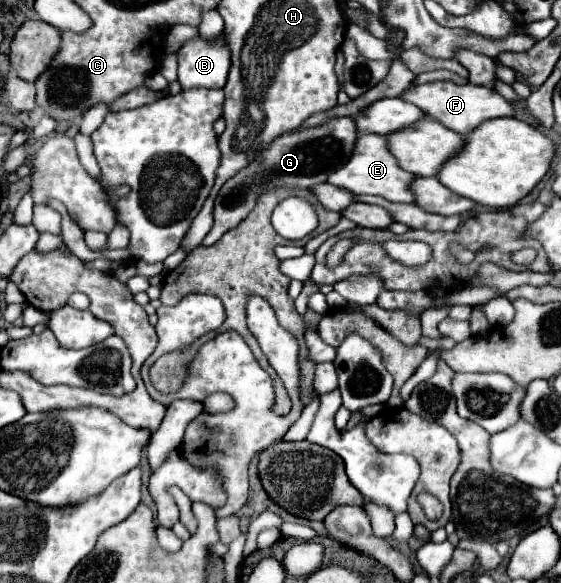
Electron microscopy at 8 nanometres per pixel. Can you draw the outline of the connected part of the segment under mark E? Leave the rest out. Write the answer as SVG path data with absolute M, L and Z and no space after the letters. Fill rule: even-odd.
M362 135L358 137L358 145L354 147L354 157L350 157L350 161L342 169L330 173L328 183L350 189L356 195L382 195L384 199L394 203L414 203L414 193L410 189L414 179L414 173L408 173L398 165L398 159L388 149L386 137Z

